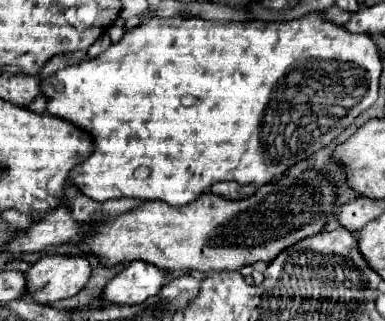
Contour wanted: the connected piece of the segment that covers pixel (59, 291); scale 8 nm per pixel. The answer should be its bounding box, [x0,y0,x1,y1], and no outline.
[25,254,91,304]

